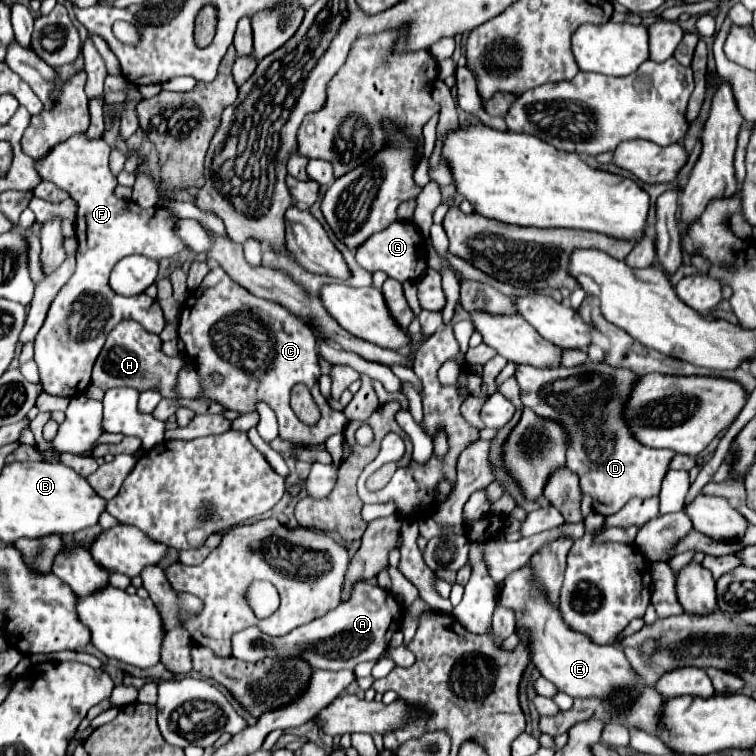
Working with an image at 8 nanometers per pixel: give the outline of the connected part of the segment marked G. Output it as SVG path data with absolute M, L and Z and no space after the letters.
M395 221L389 227L372 234L366 242L356 248L356 262L368 272L384 270L390 278L398 282L418 280L426 270L426 246L424 236L412 222Z

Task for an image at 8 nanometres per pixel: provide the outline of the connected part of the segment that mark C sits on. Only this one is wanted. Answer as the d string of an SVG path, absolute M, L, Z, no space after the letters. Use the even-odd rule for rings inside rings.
M214 266L202 284L188 294L180 312L178 334L184 342L186 356L194 362L200 376L202 392L196 400L212 400L238 414L256 412L256 404L266 402L278 418L278 436L286 442L308 448L324 444L328 436L344 430L344 414L334 410L318 390L320 366L316 338L310 326L276 302L266 302L250 294L246 288L238 286L238 282L234 282L220 266ZM212 372L222 374L224 382L220 386L210 382ZM294 384L304 384L312 392L322 414L318 424L308 426L292 412L290 388Z

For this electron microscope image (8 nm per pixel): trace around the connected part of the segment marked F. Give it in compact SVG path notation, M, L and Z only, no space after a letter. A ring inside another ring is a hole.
M80 132L80 134L74 134L70 140L60 142L58 146L50 148L42 158L38 158L34 162L34 168L44 182L56 184L58 188L68 192L78 202L76 238L78 238L80 246L78 246L78 254L76 254L76 270L74 270L72 278L60 288L56 298L52 300L48 316L34 340L34 362L38 364L38 370L40 370L40 382L42 382L44 390L54 396L72 398L74 394L82 394L88 388L92 366L94 366L108 334L120 322L136 320L138 324L142 324L144 330L148 330L152 334L160 334L164 330L162 308L154 298L150 298L146 294L126 298L126 296L116 294L108 286L108 274L110 274L112 266L130 254L142 254L142 256L148 256L148 258L160 262L162 258L172 258L174 254L184 250L184 242L176 234L176 226L178 226L180 218L174 214L174 210L162 208L162 206L142 208L132 200L118 200L114 196L116 178L112 176L112 172L108 168L108 156L110 156L110 146L102 138L92 140L86 136L86 132Z

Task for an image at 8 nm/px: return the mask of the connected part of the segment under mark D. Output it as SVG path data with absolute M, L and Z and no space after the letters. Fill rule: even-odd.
M586 362L576 368L542 370L534 366L518 366L514 378L520 386L522 404L538 416L558 418L570 426L570 458L568 468L578 474L580 488L592 498L598 514L610 516L622 510L632 498L652 498L660 492L662 478L674 456L672 450L646 448L626 434L622 422L622 402L630 392L630 382L638 378L630 370L616 370L608 364Z

